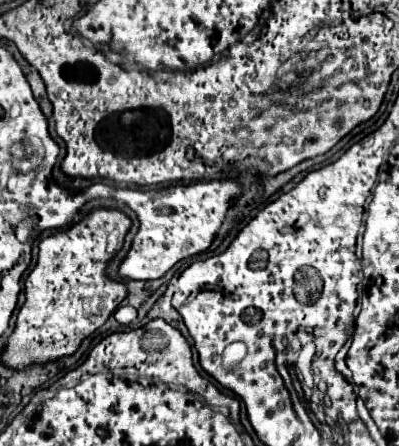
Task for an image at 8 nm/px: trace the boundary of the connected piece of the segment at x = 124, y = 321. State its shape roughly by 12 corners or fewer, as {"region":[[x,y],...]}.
{"region":[[119,307],[113,313],[121,325],[137,317],[135,307]]}

